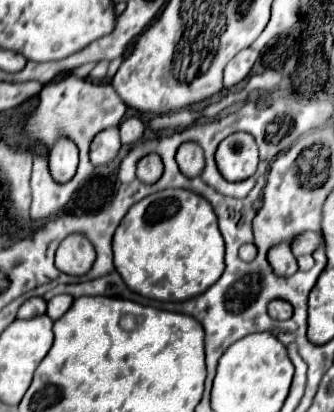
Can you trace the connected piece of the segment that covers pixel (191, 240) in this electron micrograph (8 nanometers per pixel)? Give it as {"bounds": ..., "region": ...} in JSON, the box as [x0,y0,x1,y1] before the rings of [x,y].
{"bounds":[113,189,225,301],"region":[[[165,189],[135,203],[113,235],[113,261],[127,287],[155,301],[189,301],[205,293],[225,271],[225,243],[217,229],[213,207],[199,195],[185,189]]]}

